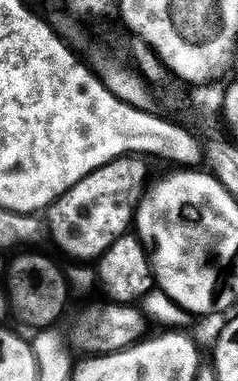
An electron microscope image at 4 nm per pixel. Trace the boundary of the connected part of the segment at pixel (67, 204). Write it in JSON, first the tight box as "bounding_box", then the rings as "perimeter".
{"bounding_box":[47,155,151,262],"perimeter":[[[141,155],[120,157],[118,161],[99,167],[94,173],[88,173],[82,181],[75,183],[71,191],[64,193],[47,210],[47,233],[51,241],[54,241],[67,256],[74,257],[77,261],[96,262],[109,250],[111,243],[115,243],[130,232],[137,216],[137,206],[141,204],[151,185],[148,164],[150,165],[150,162]]]}

